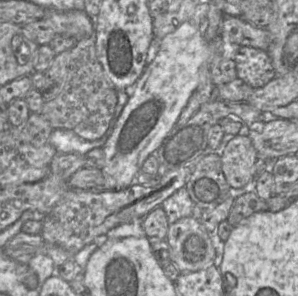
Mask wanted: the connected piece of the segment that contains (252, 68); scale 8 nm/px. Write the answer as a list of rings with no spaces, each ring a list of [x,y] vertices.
[[[239,46],[234,48],[234,61],[238,78],[254,89],[263,87],[276,76],[271,58],[265,50]]]

